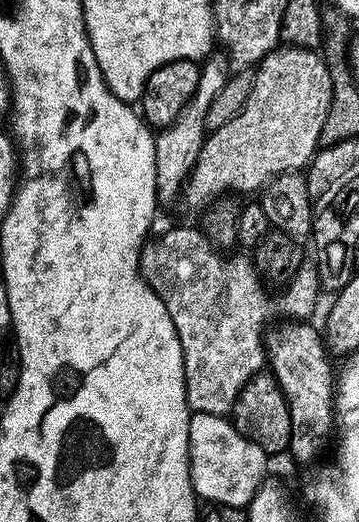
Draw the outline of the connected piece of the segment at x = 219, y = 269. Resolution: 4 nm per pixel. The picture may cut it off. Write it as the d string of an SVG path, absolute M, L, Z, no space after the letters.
M175 226L160 238L155 237L148 237L143 243L139 271L147 286L161 298L165 308L169 308L173 328L177 328L185 366L187 405L197 413L230 415L241 388L245 388L247 381L265 366L264 351L255 350L255 333L271 314L271 302L263 291L264 283L250 257L222 258L224 255L195 226Z

